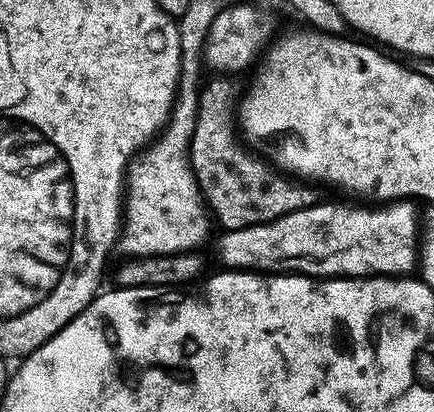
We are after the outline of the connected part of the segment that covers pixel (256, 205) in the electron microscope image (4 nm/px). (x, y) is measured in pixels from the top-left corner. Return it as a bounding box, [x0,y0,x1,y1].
[190,79,316,230]

